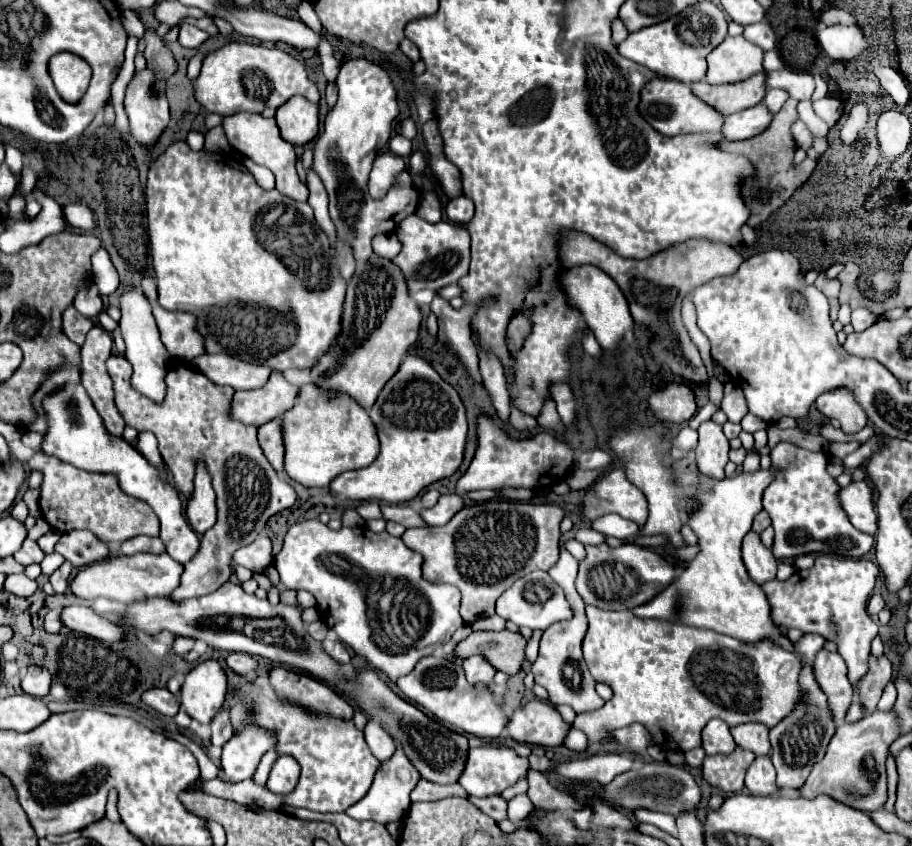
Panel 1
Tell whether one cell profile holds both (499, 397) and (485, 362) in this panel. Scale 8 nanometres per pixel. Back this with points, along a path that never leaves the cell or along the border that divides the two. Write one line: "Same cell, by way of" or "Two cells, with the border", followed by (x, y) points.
Same cell, by way of (489, 380)

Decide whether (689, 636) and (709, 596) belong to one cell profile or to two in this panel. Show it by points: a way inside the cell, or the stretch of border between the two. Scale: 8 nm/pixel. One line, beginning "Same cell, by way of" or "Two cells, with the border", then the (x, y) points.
Two cells, with the border (639, 617), (643, 620), (669, 621), (690, 627), (712, 630), (747, 643)

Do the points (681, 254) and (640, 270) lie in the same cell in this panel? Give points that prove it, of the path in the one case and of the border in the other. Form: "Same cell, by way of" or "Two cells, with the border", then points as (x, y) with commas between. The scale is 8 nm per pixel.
Same cell, by way of (654, 275)

